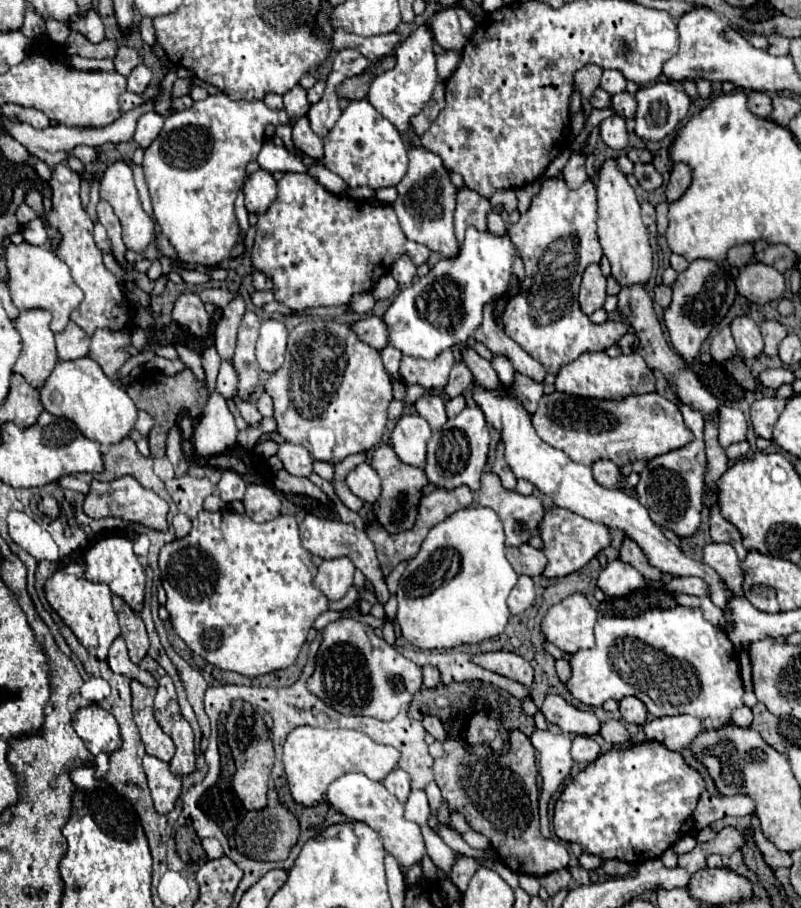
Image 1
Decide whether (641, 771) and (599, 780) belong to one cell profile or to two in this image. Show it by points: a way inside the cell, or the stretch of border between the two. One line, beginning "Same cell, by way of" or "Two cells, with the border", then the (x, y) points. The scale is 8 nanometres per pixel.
Same cell, by way of (612, 773), (601, 778)

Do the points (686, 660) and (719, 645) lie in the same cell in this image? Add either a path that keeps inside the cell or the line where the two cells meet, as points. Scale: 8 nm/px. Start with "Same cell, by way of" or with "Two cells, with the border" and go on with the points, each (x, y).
Same cell, by way of (705, 660)

